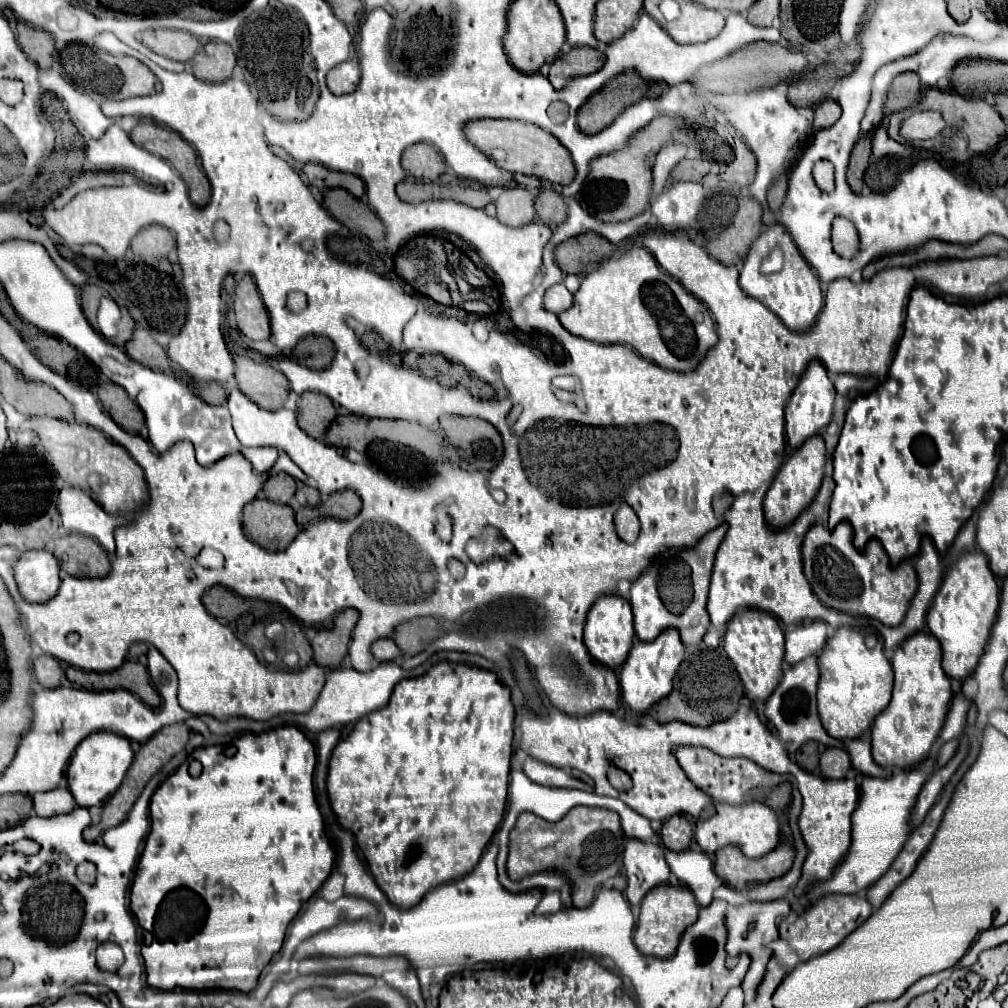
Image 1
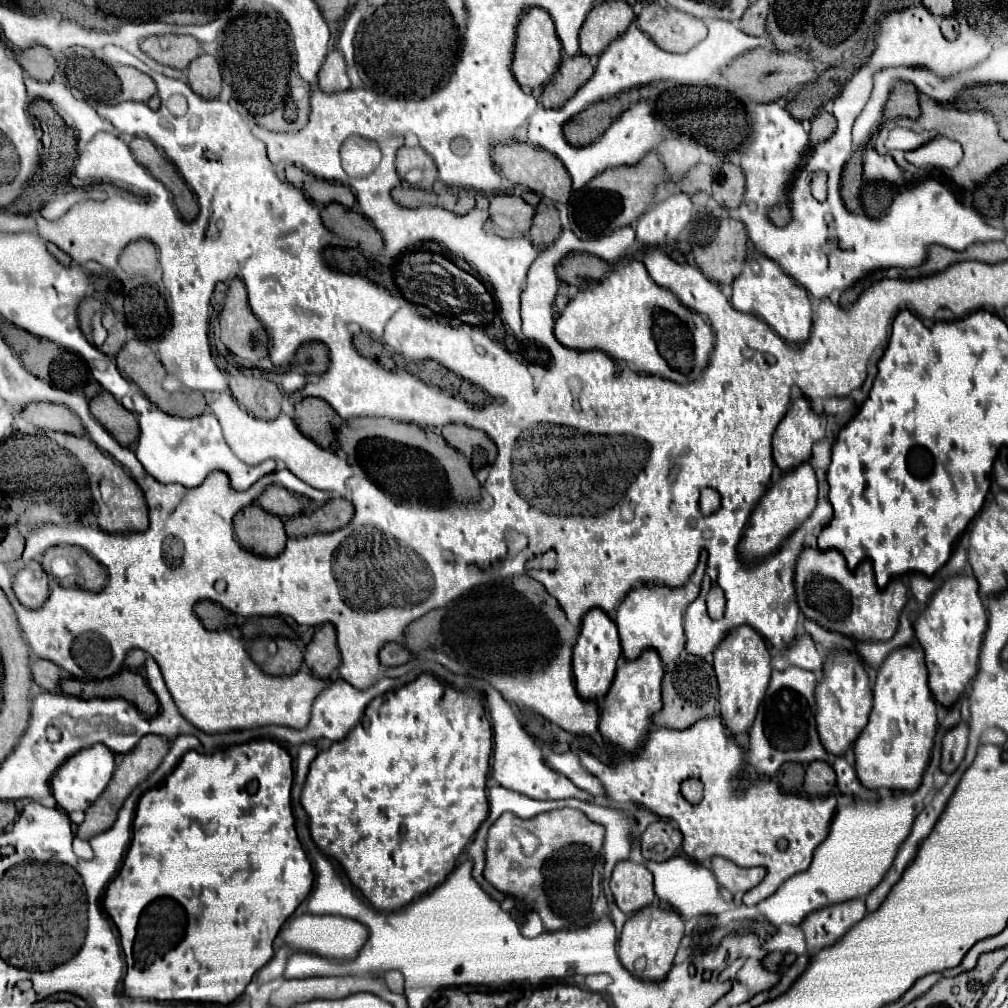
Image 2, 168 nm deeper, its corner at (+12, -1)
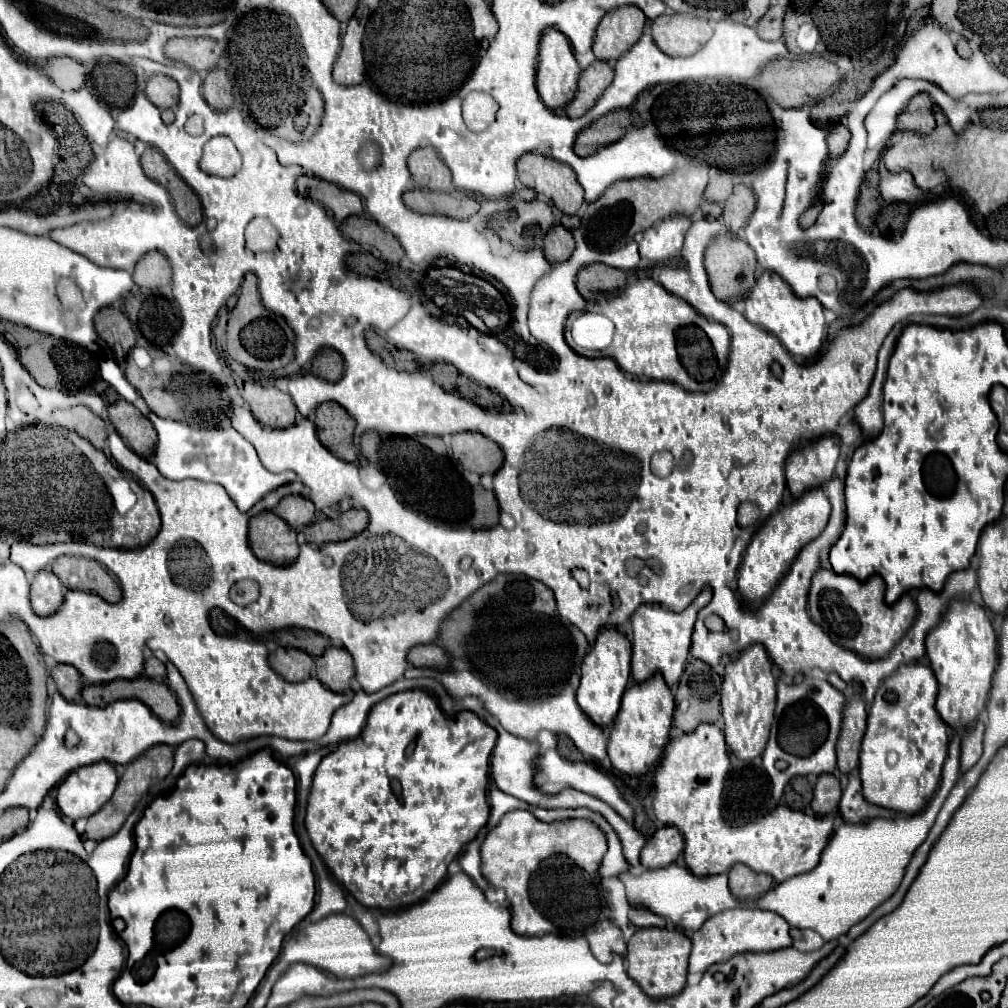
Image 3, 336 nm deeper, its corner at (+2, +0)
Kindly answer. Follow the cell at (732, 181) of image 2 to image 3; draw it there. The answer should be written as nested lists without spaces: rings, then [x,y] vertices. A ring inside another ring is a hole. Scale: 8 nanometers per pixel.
[[[737,184],[733,188],[733,194],[725,200],[723,220],[731,232],[739,232],[745,226],[745,222],[749,220],[753,210],[755,210],[753,190],[745,184]]]

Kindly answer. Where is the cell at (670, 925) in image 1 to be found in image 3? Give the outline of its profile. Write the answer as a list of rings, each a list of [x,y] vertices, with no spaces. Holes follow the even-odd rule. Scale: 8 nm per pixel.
[[[641,928],[637,930],[627,948],[627,974],[643,986],[643,992],[653,998],[667,998],[685,988],[687,960],[691,952],[691,940],[685,932],[673,928]]]

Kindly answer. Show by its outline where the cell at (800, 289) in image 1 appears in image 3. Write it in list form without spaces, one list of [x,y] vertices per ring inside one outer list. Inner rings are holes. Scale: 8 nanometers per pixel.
[[[765,270],[745,298],[745,318],[773,332],[793,356],[809,356],[817,352],[825,340],[823,306],[817,298],[799,298],[789,284],[775,272]]]

